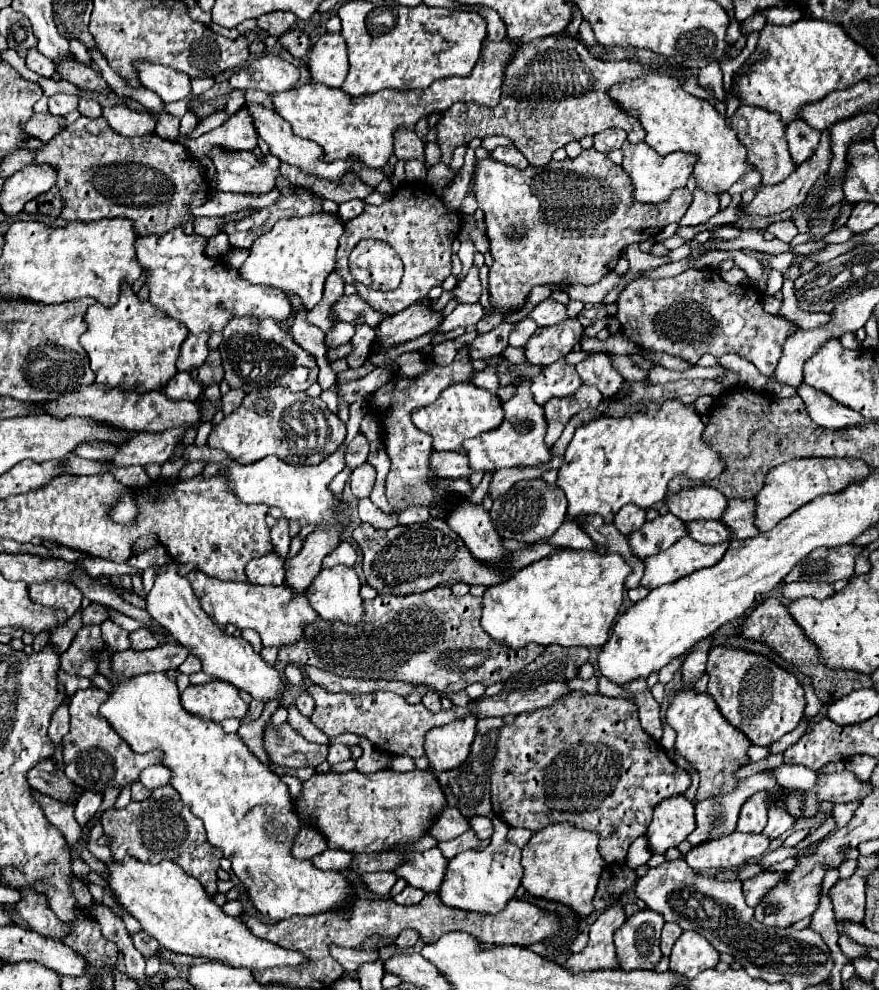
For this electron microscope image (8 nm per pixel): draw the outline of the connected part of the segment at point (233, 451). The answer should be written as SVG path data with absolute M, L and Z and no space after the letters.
M270 387L248 393L240 407L210 431L208 447L224 451L242 465L260 461L268 455L276 455L288 465L318 465L338 449L344 437L346 425L322 399L312 399L304 391L292 393L288 387Z

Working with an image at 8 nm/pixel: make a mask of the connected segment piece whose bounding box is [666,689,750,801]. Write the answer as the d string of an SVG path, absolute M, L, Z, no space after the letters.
M684 689L676 693L670 707L666 709L666 723L676 731L676 753L680 753L686 761L690 761L700 773L700 787L696 793L696 801L706 797L714 797L718 793L726 793L734 789L736 777L734 771L740 769L740 763L746 763L746 751L750 741L738 733L718 711L716 701L708 693L694 693L694 689Z

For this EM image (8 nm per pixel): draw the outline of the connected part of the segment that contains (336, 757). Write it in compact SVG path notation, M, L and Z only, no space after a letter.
M330 745L330 753L328 753L328 763L340 763L340 761L348 761L350 759L350 749L346 745Z

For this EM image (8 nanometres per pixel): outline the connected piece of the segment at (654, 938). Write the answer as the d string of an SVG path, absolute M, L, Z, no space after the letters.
M650 909L638 911L624 921L624 925L614 933L616 955L624 971L652 969L660 961L662 927L662 915Z

